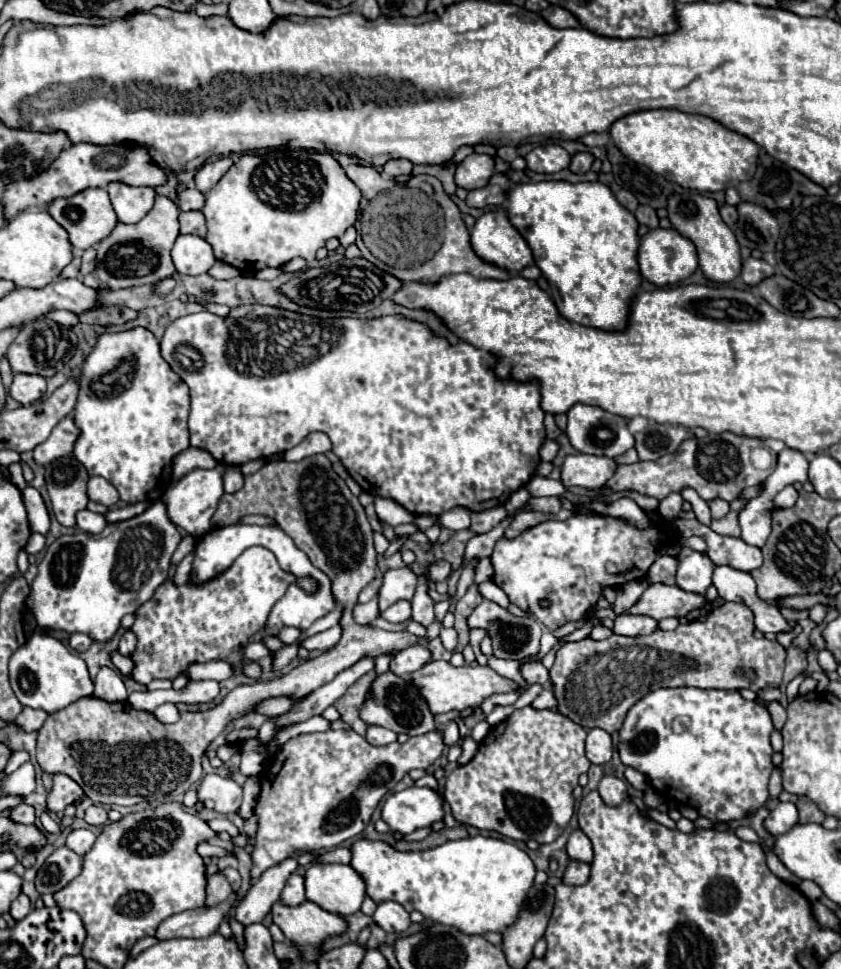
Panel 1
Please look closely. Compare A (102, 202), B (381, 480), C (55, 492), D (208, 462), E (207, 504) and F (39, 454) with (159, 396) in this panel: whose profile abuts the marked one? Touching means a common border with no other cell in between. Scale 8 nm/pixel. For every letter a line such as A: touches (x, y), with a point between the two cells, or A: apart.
A: apart
B: touches (185, 383)
C: touches (81, 463)
D: touches (173, 460)
E: touches (166, 489)
F: touches (79, 431)

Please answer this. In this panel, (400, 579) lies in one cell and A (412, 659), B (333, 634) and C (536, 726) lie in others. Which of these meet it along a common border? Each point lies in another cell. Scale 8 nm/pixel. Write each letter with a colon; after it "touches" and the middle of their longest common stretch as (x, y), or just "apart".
A: apart
B: apart
C: apart

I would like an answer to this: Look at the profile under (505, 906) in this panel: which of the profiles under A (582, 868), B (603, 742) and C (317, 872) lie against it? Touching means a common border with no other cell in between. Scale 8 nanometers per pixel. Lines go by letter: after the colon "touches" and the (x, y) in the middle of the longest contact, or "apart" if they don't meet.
A: apart
B: apart
C: touches (361, 877)

